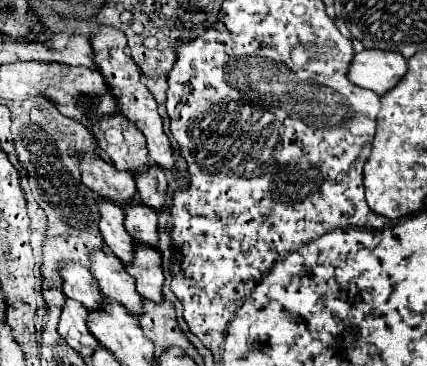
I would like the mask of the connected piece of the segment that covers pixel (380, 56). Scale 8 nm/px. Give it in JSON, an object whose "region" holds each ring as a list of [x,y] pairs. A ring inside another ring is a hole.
{"region":[[[364,49],[352,57],[348,79],[362,89],[384,95],[402,79],[406,69],[406,59],[402,55],[396,55],[392,51]]]}

